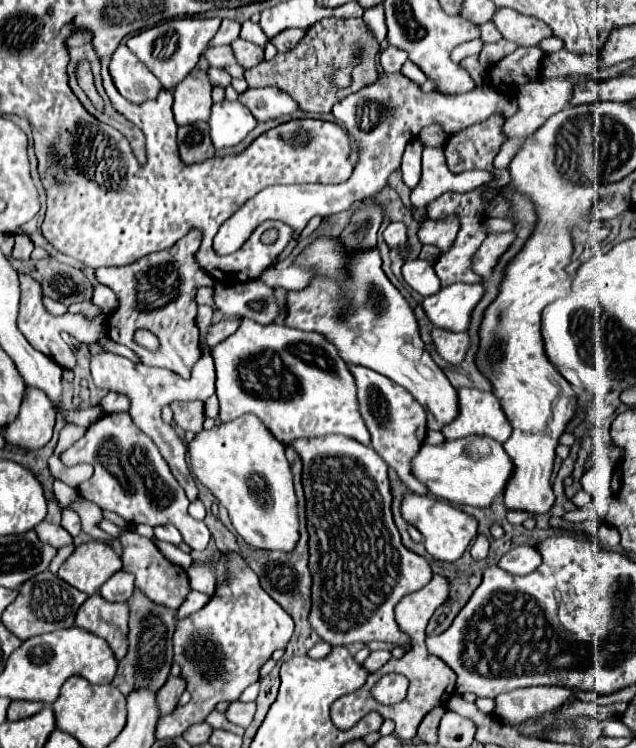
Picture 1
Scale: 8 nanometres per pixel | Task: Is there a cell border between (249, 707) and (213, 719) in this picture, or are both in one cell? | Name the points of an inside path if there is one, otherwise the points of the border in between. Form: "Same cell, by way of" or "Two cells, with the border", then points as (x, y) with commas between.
Two cells, with the border (225, 713), (226, 718), (230, 722), (232, 722), (232, 724), (244, 727), (245, 729)

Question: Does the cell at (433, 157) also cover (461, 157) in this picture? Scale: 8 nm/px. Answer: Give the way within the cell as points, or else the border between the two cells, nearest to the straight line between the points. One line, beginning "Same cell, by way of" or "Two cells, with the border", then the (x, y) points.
Two cells, with the border (443, 147), (446, 155), (446, 160), (448, 162), (448, 168), (453, 173), (465, 173), (465, 171), (481, 170), (493, 175)

